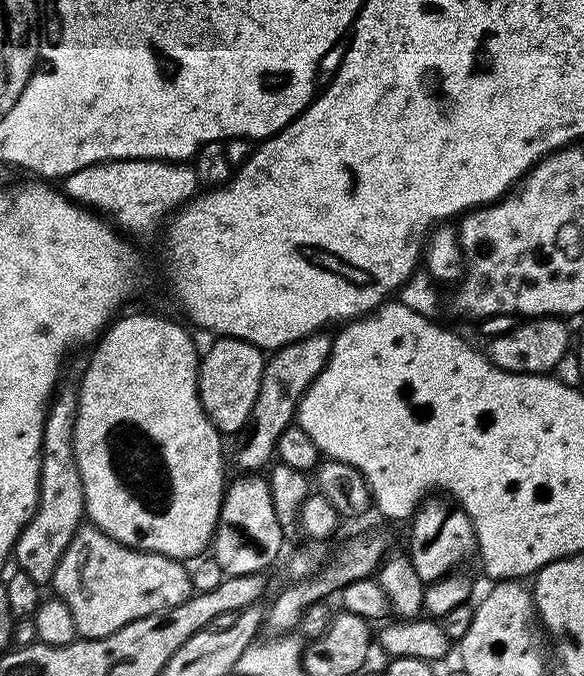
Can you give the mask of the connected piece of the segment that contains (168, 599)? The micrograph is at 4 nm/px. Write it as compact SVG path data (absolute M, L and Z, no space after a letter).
M81 527L54 570L51 591L69 608L75 635L85 640L106 638L146 614L178 606L193 595L192 577L181 561L157 552L140 552L110 538L100 528Z

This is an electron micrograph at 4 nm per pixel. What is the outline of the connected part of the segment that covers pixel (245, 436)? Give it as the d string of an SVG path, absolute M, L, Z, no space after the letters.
M321 330L312 336L304 336L285 348L275 349L267 357L262 374L262 386L258 388L258 402L254 402L252 417L248 419L248 423L238 436L240 445L236 448L236 464L241 468L241 473L259 473L259 468L273 459L279 435L294 424L300 399L304 397L314 378L318 378L318 374L330 358L333 337L327 336L328 334L327 331Z

